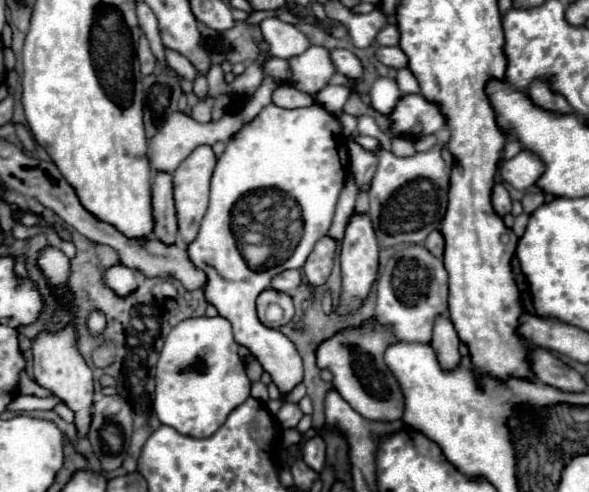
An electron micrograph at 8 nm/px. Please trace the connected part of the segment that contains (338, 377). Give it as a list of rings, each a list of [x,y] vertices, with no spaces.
[[[369,320],[357,330],[343,330],[335,334],[333,338],[325,340],[317,350],[317,366],[329,368],[333,372],[333,386],[351,404],[351,408],[367,420],[395,422],[403,416],[403,392],[395,376],[383,362],[383,352],[393,342],[397,340],[389,332],[389,328],[381,328],[373,320]]]

